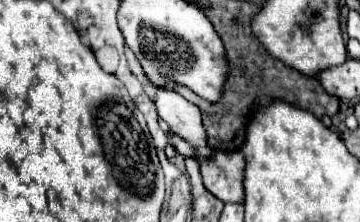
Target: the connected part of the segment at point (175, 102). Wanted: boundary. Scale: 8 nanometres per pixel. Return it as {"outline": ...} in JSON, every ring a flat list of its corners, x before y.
{"outline":[[147,81,155,89,155,109,161,119,167,121,173,133,187,139,197,149,197,159,211,157,213,149,207,145,207,135,201,123,201,111,191,101,181,97,175,89,157,87]]}

